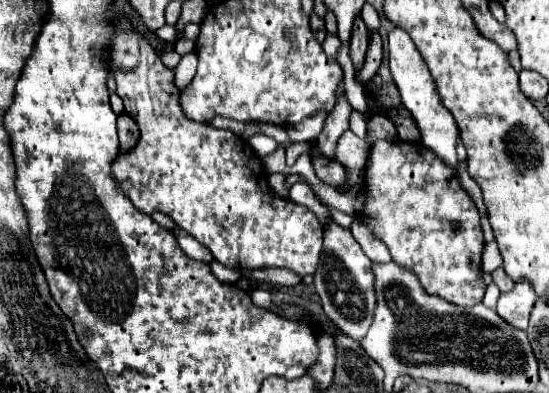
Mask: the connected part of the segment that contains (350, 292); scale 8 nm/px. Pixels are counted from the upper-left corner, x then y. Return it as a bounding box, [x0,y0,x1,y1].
[315,219,375,339]

